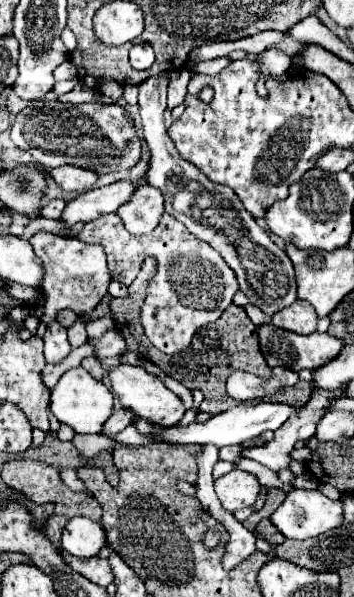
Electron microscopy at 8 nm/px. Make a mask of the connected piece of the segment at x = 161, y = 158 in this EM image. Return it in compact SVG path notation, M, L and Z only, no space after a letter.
M162 73L158 77L148 77L138 85L138 107L144 127L144 139L150 149L146 171L148 185L162 191L166 213L182 221L190 229L190 233L212 245L226 259L226 263L238 277L240 291L250 299L250 303L260 307L266 315L274 315L298 299L292 263L286 251L276 247L264 233L264 229L256 223L256 219L242 207L242 201L230 187L210 181L202 171L196 169L196 165L182 159L182 155L176 151L164 125L168 81L168 73Z

